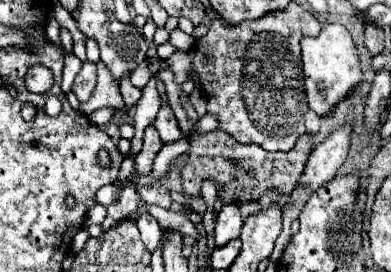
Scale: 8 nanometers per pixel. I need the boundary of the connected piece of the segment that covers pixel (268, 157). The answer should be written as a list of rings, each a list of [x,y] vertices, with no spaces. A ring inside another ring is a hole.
[[[161,61],[159,75],[165,83],[167,103],[171,105],[171,109],[179,121],[179,129],[183,131],[185,137],[189,137],[189,161],[185,163],[185,167],[181,171],[181,183],[183,183],[183,191],[191,199],[201,197],[203,181],[211,181],[219,189],[221,203],[243,205],[243,203],[259,201],[263,195],[267,195],[271,191],[277,193],[277,197],[291,195],[291,191],[299,183],[299,177],[301,177],[307,157],[311,153],[313,135],[309,135],[309,133],[301,135],[291,151],[265,151],[259,145],[237,143],[229,133],[225,133],[221,129],[209,131],[209,133],[197,133],[195,127],[197,127],[199,117],[189,101],[189,95],[185,95],[181,91],[181,87],[173,81],[173,73],[169,73],[169,67],[165,61]]]

